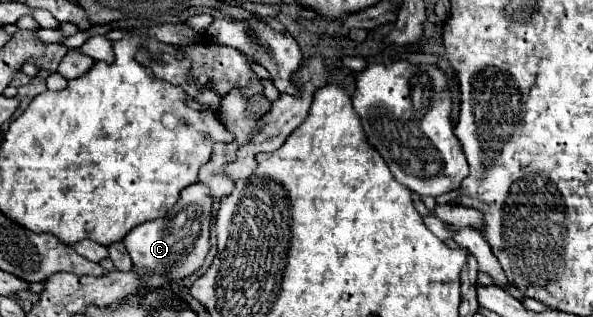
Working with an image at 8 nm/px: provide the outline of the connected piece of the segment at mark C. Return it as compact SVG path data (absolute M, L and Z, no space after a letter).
M193 183L185 191L181 191L181 201L163 217L155 221L147 221L131 229L123 245L131 255L135 267L139 271L155 271L159 275L149 277L149 287L145 291L163 285L165 281L179 281L183 277L193 275L205 261L209 251L209 223L211 223L211 205L209 189L203 183Z

